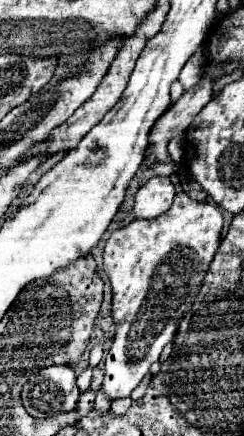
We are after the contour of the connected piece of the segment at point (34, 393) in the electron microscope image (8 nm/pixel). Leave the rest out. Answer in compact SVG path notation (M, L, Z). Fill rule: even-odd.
M50 365L34 373L22 387L26 411L36 419L72 411L78 405L80 389L70 365Z

